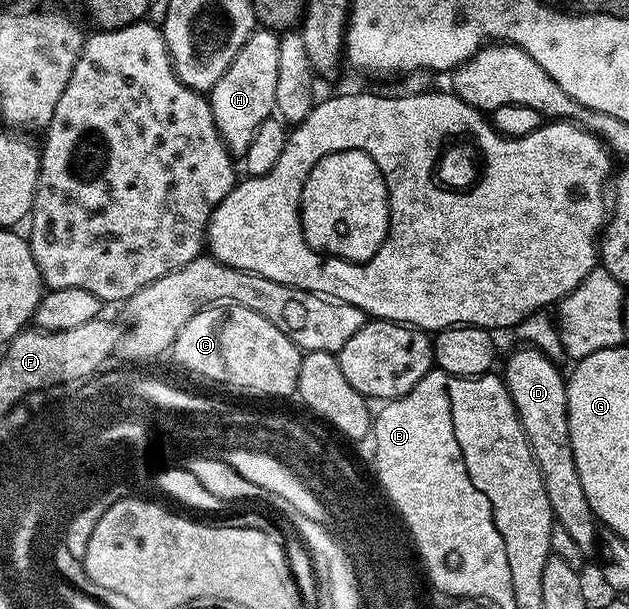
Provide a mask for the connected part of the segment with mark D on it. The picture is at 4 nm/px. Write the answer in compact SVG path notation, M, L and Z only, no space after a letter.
M519 347L517 353L505 364L503 379L509 388L513 405L525 431L525 437L533 451L535 462L541 471L543 486L547 490L547 502L551 502L554 521L561 523L568 534L579 544L584 554L591 553L599 544L599 521L587 502L583 482L579 482L579 470L575 470L575 454L571 450L569 415L567 414L566 377L556 363L537 348Z

